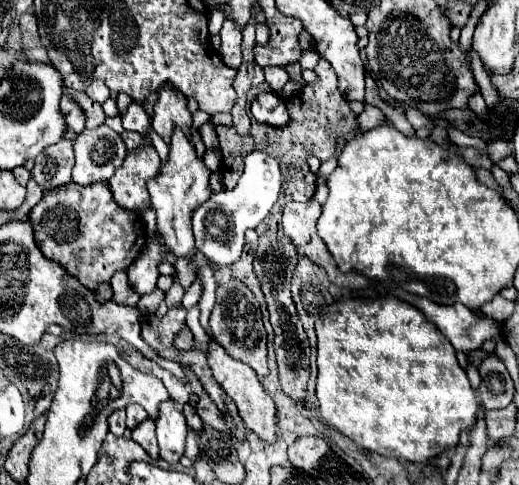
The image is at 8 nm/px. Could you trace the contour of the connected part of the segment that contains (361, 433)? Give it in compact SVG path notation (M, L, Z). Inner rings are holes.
M393 296L361 300L353 297L327 306L315 322L317 330L317 400L321 418L359 448L407 462L429 462L445 450L457 448L459 434L475 426L479 400L465 370L457 362L455 348L415 306Z

